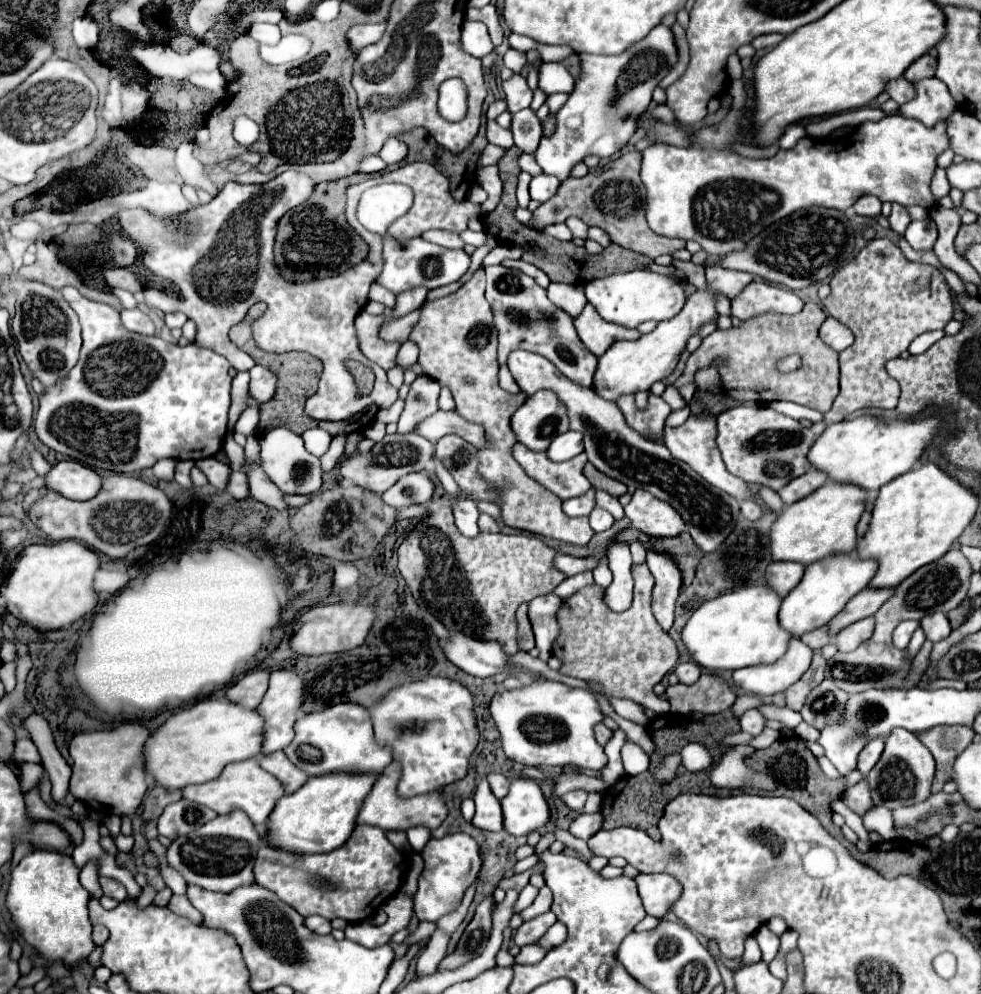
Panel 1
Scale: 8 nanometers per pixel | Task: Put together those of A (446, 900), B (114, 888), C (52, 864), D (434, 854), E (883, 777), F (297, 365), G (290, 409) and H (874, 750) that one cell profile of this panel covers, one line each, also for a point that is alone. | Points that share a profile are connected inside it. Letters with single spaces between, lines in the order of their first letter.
A D
B
C
E
F G
H

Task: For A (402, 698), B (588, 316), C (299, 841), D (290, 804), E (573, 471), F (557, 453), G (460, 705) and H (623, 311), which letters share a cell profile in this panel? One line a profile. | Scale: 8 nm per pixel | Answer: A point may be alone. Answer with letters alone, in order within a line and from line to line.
A G
B
C D
E
F
H

